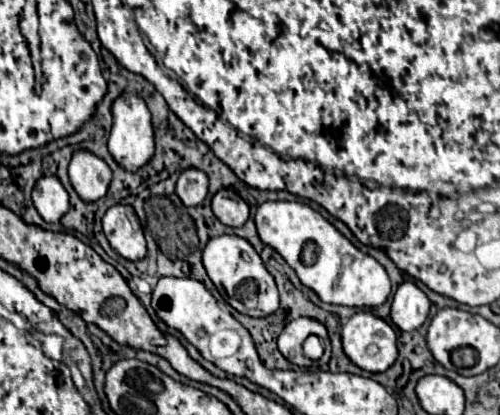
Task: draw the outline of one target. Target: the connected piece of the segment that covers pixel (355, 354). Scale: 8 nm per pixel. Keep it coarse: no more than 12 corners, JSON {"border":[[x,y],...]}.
{"border":[[373,313],[341,331],[345,355],[383,373],[397,359],[397,335]]}

